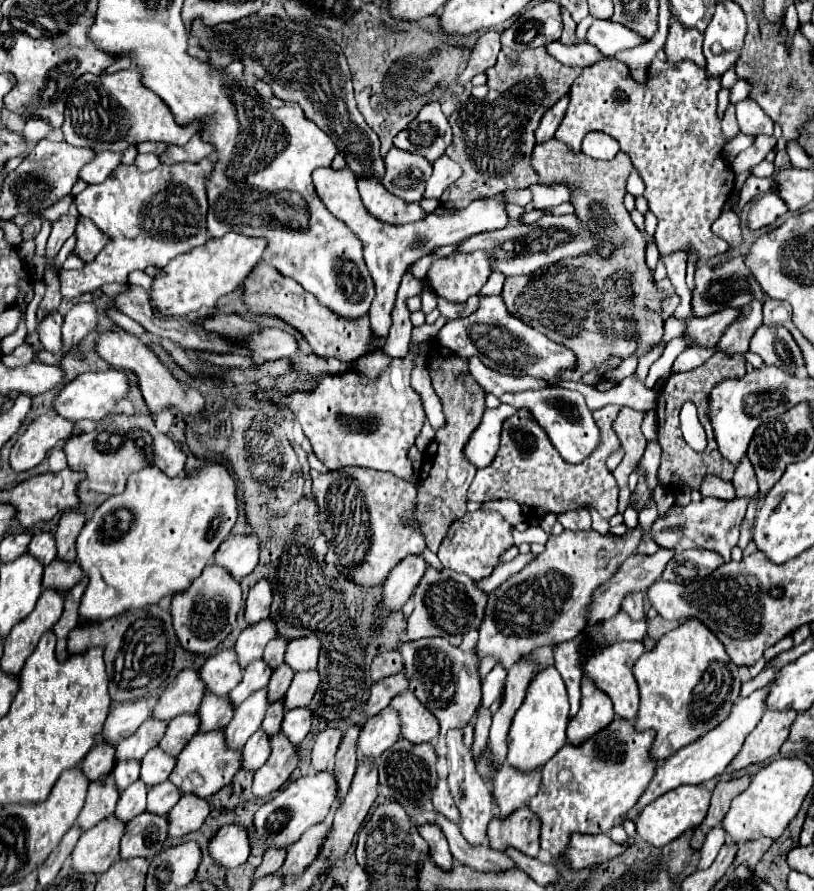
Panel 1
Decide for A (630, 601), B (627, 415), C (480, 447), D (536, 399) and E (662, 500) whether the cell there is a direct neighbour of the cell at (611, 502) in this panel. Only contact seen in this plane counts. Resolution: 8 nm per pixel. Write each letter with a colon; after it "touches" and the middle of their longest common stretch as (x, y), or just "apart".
A: apart
B: touches (614, 430)
C: touches (500, 441)
D: touches (553, 444)
E: apart

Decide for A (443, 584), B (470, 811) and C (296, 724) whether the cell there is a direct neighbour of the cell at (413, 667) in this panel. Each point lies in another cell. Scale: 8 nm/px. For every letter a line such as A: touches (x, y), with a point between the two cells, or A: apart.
A: touches (438, 636)
B: touches (445, 737)
C: apart

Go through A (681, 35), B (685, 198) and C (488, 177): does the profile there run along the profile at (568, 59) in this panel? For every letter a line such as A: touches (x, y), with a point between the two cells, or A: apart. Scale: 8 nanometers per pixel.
A: apart
B: touches (594, 64)
C: touches (559, 61)

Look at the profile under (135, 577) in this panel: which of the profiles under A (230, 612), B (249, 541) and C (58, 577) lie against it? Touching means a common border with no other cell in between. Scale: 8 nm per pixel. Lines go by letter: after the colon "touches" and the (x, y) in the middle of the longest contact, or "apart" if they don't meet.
A: touches (193, 579)
B: touches (219, 546)
C: touches (80, 567)

